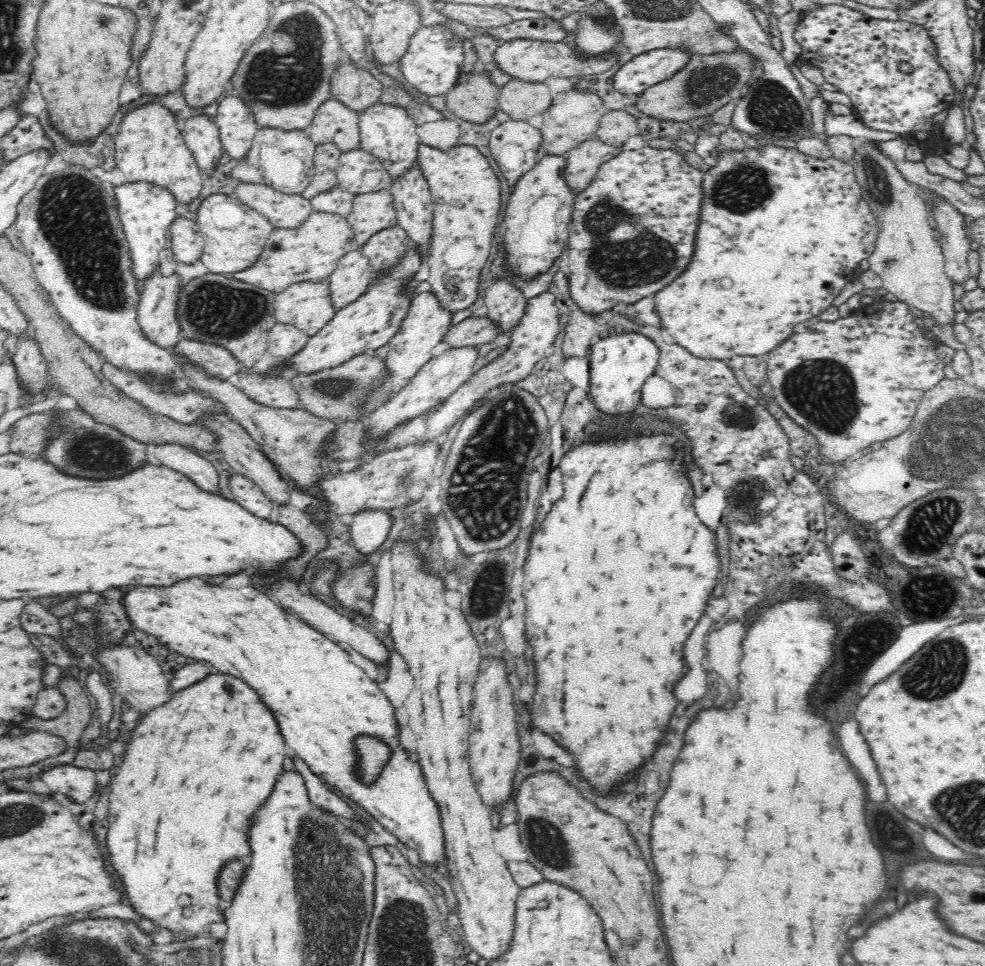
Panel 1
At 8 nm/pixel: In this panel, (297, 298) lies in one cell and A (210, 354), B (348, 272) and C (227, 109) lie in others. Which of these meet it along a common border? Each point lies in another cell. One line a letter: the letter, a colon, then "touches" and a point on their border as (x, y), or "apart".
A: apart
B: touches (330, 296)
C: apart

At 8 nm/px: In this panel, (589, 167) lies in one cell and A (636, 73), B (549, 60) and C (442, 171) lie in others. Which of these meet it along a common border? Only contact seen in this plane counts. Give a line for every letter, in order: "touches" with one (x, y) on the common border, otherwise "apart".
A: apart
B: apart
C: apart

